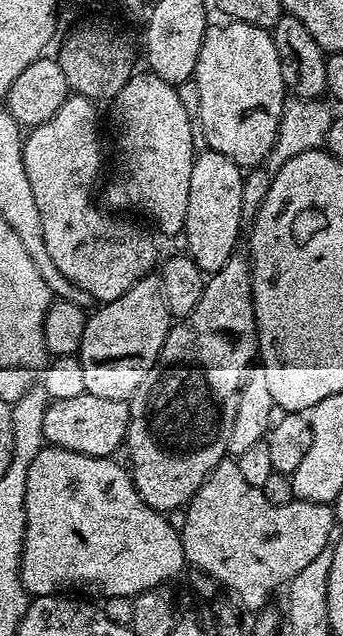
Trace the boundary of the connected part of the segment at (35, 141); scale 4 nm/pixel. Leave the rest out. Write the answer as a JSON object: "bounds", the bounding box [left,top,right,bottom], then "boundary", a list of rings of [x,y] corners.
{"bounds":[22,95,158,303],"boundary":[[[70,95],[47,123],[28,130],[22,147],[22,163],[39,209],[43,242],[52,262],[71,284],[104,303],[119,299],[123,291],[146,276],[158,257],[152,239],[139,226],[93,202],[93,184],[101,173],[97,109],[90,97]]]}

